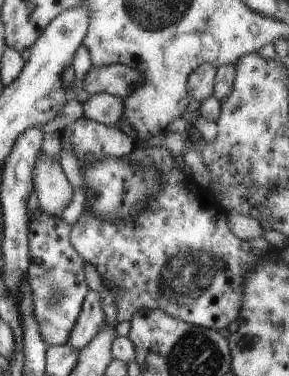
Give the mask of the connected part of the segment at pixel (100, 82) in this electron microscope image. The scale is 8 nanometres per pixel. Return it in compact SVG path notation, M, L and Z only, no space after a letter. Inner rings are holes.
M126 65L90 67L82 78L82 89L89 95L107 93L124 98L140 81L142 81L142 75L136 69L130 69Z

